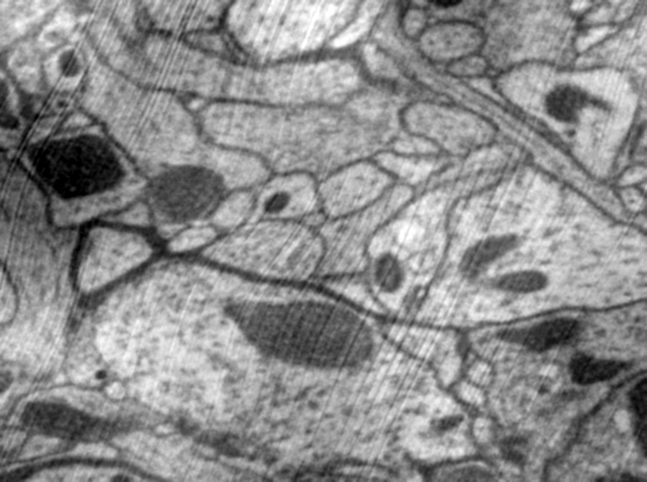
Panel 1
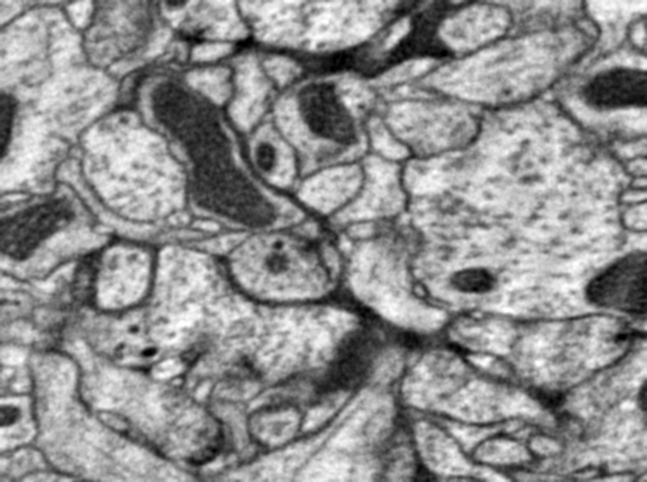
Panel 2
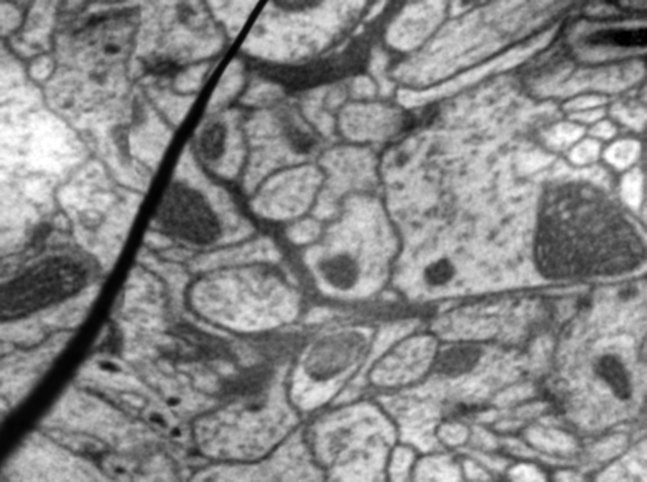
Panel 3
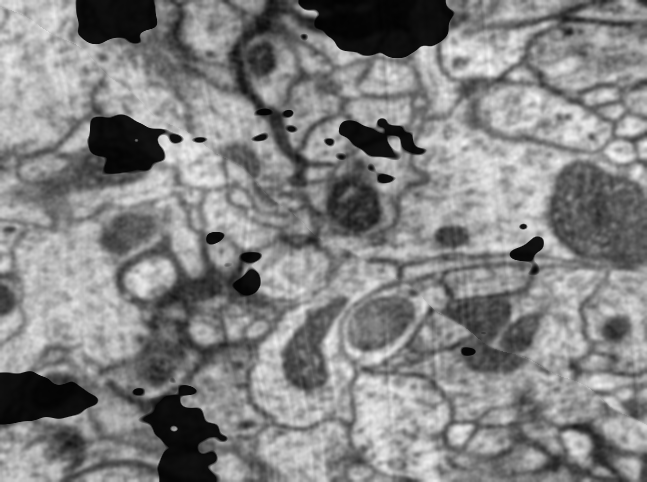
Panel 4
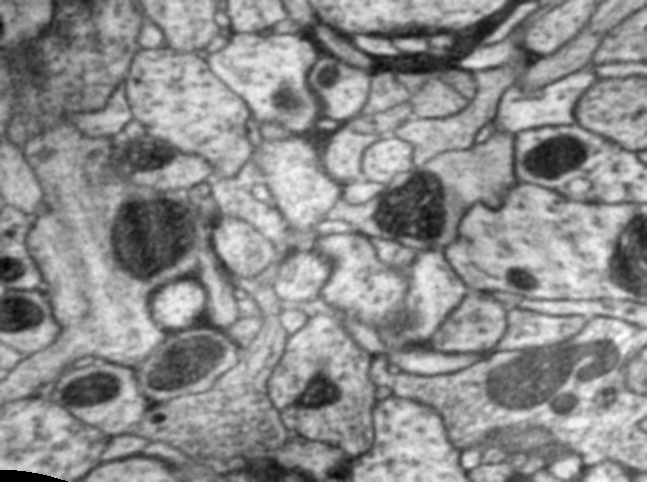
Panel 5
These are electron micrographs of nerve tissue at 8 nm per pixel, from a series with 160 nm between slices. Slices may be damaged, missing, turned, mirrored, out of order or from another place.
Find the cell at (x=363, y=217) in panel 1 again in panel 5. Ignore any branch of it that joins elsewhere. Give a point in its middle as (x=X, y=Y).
(x=430, y=136)

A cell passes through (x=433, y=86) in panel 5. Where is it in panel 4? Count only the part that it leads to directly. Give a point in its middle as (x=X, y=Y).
(x=385, y=79)

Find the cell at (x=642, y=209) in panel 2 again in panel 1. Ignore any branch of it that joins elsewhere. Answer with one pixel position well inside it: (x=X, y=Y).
(x=587, y=113)

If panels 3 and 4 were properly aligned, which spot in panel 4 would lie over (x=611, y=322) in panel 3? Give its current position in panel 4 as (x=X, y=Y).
(x=632, y=298)

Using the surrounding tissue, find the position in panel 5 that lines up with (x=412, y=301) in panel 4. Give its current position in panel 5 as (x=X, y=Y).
(x=436, y=305)

